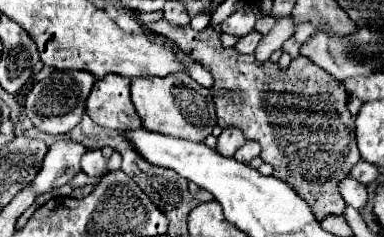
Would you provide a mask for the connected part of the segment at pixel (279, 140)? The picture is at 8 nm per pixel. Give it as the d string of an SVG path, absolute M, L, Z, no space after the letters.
M155 21L155 23L145 25L145 29L155 31L171 39L173 43L177 43L179 49L191 55L197 63L201 63L213 75L215 83L209 91L215 101L217 123L221 127L239 127L247 139L259 141L261 159L273 165L273 175L293 185L293 189L297 189L297 193L301 193L301 197L309 201L313 215L319 221L329 213L335 213L335 215L343 213L345 201L341 193L337 191L337 183L349 175L351 167L361 157L359 157L359 149L355 143L355 123L347 109L349 95L345 93L345 87L341 81L331 77L327 71L319 69L307 57L293 59L287 71L279 71L277 63L271 63L271 61L269 65L257 65L257 61L253 61L253 55L241 55L233 47L225 49L219 41L217 29L213 27L207 27L197 33L189 25L177 29L173 25L165 25L165 21Z

